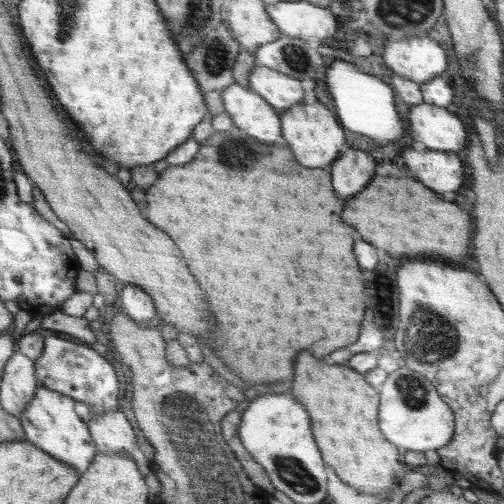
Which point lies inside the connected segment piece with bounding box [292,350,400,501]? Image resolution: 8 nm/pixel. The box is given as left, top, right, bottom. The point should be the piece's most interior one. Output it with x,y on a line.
345,407

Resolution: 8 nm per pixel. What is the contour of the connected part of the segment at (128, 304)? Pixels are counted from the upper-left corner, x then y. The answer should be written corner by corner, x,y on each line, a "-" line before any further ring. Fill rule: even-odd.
127,284
118,300
119,310
127,314
134,322
147,325
151,323
155,309
154,298
135,284

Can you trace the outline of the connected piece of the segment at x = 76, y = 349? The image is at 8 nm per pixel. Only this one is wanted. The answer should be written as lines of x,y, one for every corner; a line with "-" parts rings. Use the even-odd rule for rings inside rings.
47,336
42,354
35,359
38,384
66,394
77,401
86,403
93,412
114,412
118,410
118,378
110,362
106,362
98,352
88,346
78,346
74,342

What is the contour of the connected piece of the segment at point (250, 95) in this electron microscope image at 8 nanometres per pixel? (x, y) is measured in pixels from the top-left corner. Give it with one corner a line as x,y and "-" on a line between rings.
238,83
227,86
221,91
224,112
228,113
234,123
234,128
242,129
252,138
262,142
282,142
282,115
262,95

